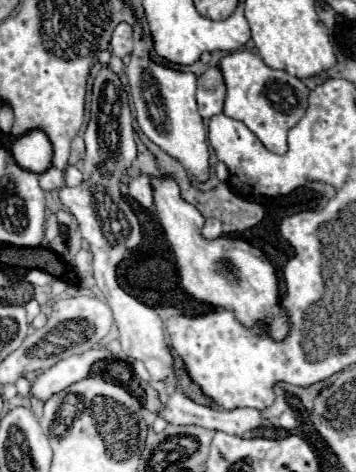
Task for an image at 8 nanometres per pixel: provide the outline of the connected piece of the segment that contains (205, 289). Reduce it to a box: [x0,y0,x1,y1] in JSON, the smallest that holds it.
[150,174,290,340]

